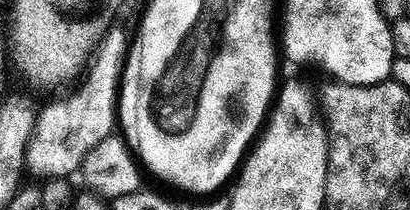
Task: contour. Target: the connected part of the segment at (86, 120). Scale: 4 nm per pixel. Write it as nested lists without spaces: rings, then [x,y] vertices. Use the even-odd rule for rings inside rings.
[[[108,29],[104,34],[85,77],[74,87],[76,90],[68,98],[59,98],[56,102],[49,103],[43,111],[40,109],[36,113],[35,127],[27,141],[27,174],[36,174],[39,180],[74,175],[74,170],[76,173],[82,167],[88,152],[97,144],[101,144],[101,140],[112,137],[117,126],[117,95],[121,67],[129,49],[128,35],[125,36],[115,29]]]

